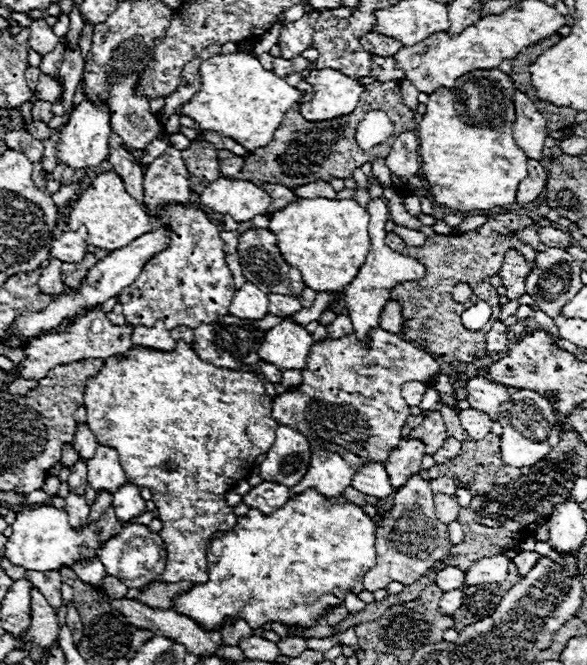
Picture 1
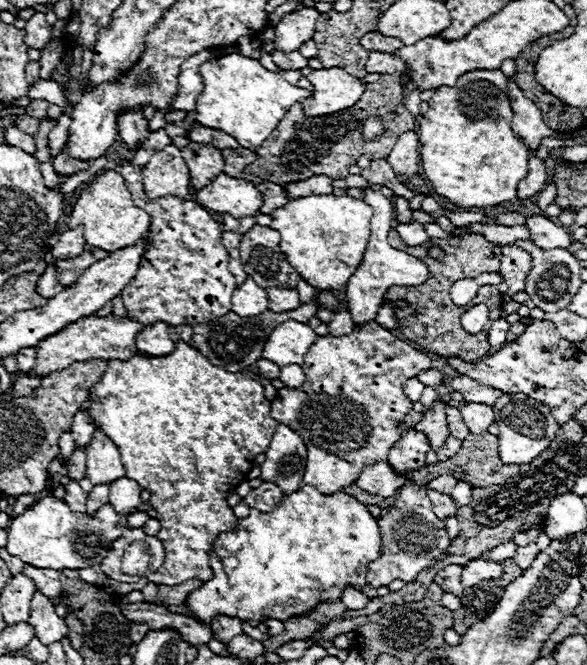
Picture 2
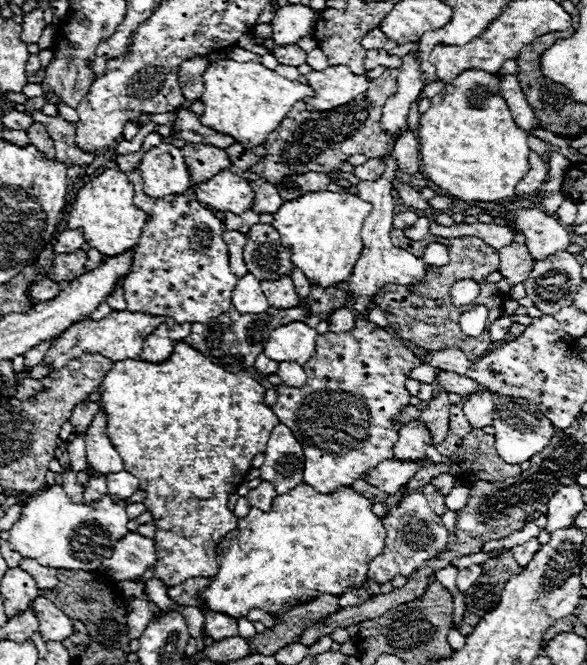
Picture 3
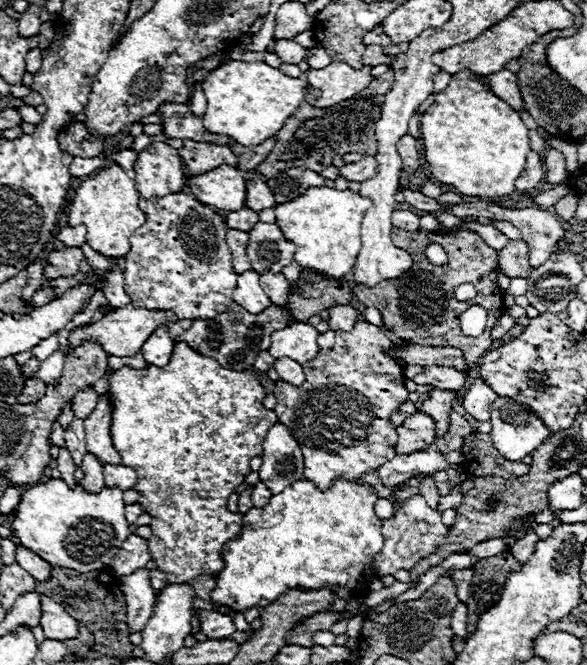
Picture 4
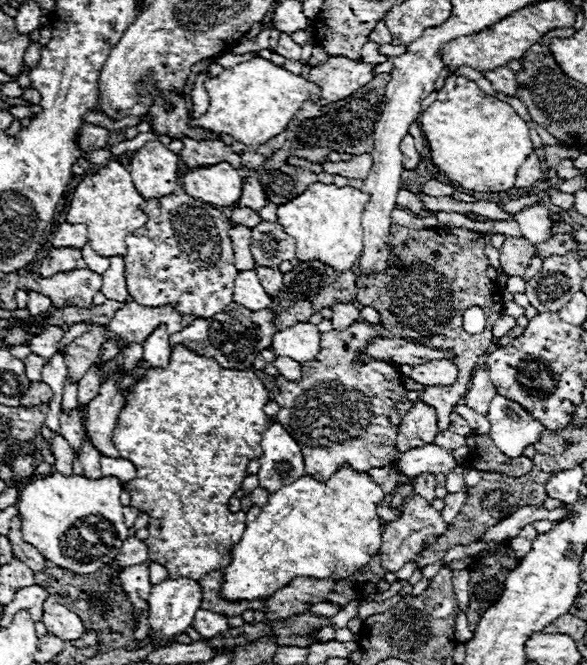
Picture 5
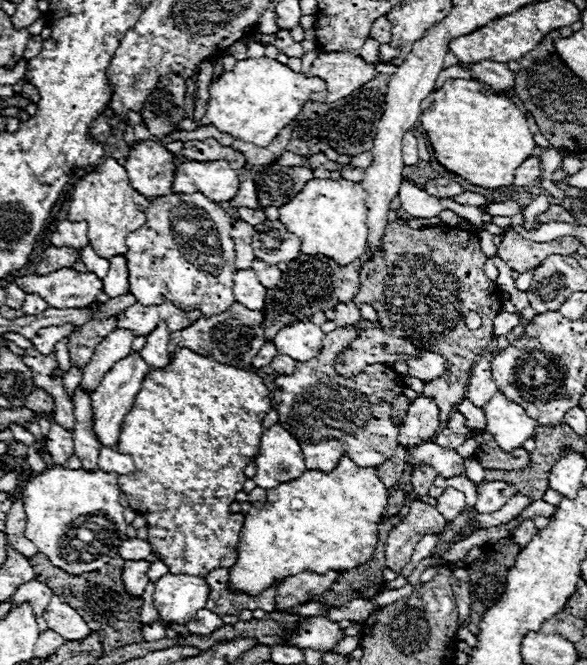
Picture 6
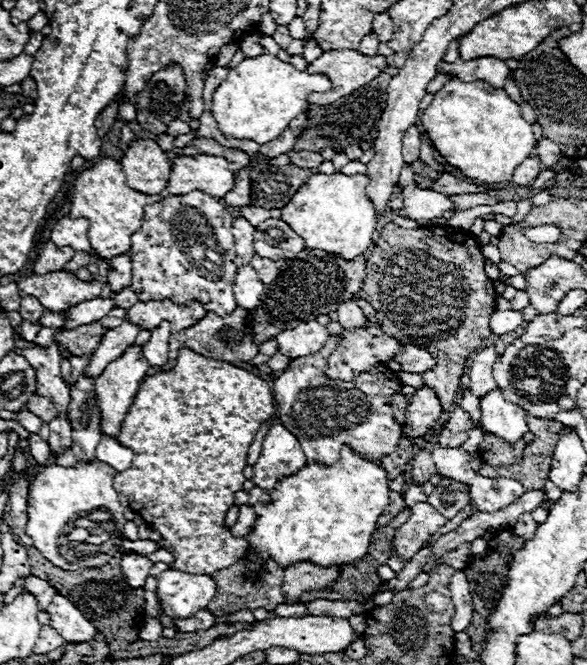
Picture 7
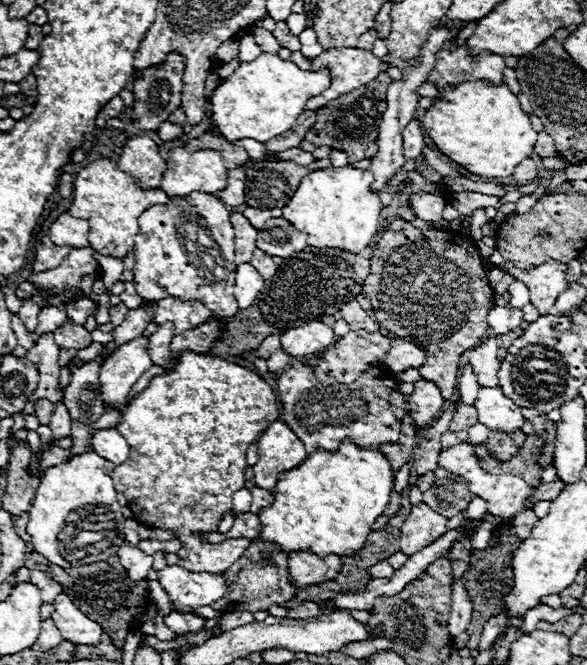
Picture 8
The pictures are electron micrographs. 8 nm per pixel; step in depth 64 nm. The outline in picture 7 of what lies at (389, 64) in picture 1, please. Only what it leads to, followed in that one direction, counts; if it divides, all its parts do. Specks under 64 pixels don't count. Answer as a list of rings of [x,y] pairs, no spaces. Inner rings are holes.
[[[370,32],[370,34],[366,34],[366,36],[362,38],[358,50],[360,50],[360,52],[366,52],[366,56],[374,56],[374,54],[376,54],[376,50],[378,50],[378,40],[376,40],[374,32]]]

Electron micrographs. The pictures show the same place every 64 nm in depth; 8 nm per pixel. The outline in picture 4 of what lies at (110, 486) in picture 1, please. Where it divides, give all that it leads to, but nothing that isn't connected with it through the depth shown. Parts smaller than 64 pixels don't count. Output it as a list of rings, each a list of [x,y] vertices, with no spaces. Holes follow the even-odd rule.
[[[108,392],[98,396],[98,404],[92,410],[92,414],[84,420],[84,426],[86,426],[86,444],[88,444],[86,450],[94,452],[94,456],[98,456],[102,464],[104,462],[120,464],[122,462],[120,454],[112,446],[112,438],[110,438],[112,404],[110,404]]]

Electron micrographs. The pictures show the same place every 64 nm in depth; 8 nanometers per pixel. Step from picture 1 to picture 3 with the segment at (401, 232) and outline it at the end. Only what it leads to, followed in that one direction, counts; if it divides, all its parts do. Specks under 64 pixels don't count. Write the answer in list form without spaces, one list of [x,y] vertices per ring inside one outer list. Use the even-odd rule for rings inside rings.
[[[420,216],[418,222],[416,222],[412,228],[404,230],[404,234],[406,234],[410,240],[420,240],[420,238],[424,238],[424,236],[430,234],[430,222],[432,222],[432,218]]]

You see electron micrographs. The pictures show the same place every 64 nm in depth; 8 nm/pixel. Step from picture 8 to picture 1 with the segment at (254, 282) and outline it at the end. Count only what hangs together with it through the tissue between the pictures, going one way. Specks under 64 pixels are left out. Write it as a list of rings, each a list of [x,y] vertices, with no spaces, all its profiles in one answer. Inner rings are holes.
[[[246,282],[236,294],[230,304],[230,314],[248,320],[260,320],[268,314],[268,294],[262,292],[256,284]]]

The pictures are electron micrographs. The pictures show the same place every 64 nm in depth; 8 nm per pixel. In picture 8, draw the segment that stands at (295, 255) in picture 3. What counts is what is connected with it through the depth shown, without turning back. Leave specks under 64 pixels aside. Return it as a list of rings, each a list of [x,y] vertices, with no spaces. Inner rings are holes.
[[[328,166],[324,170],[310,172],[294,192],[292,200],[282,208],[284,218],[308,234],[308,246],[340,248],[346,252],[362,252],[378,230],[382,200],[378,192],[370,188],[374,176],[370,170],[348,166]]]

